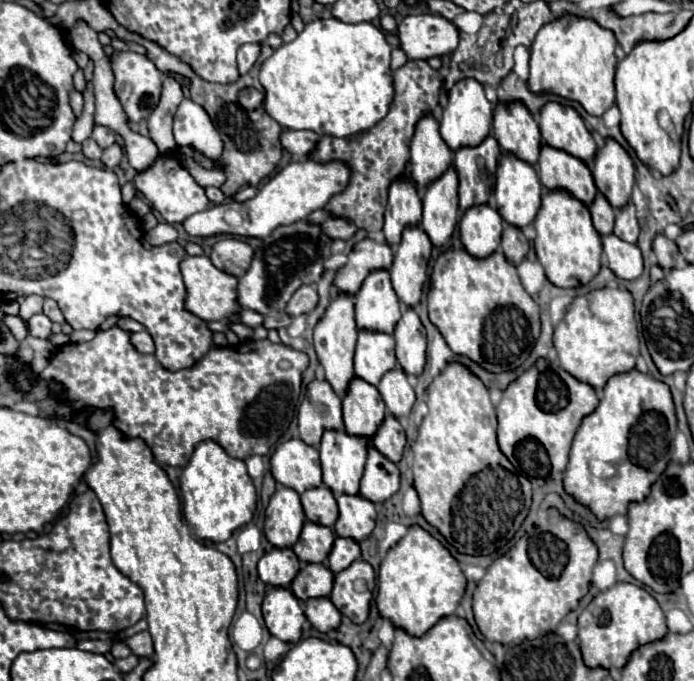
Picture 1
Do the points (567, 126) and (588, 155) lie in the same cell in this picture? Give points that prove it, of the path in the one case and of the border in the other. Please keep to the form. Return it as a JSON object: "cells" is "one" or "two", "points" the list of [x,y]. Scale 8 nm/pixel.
{"cells":"one","points":[[574,133]]}

